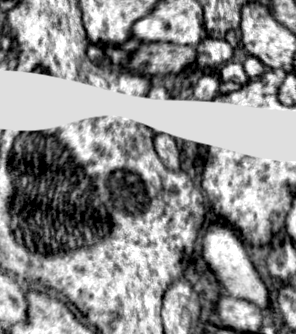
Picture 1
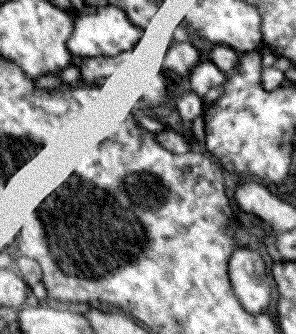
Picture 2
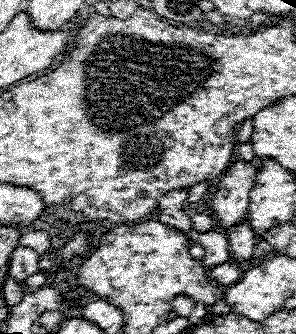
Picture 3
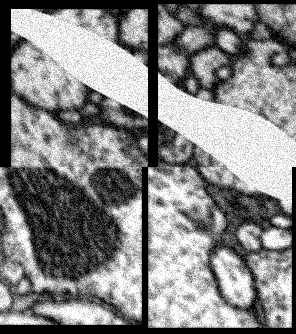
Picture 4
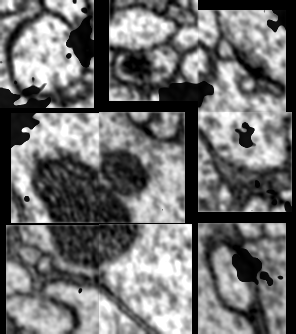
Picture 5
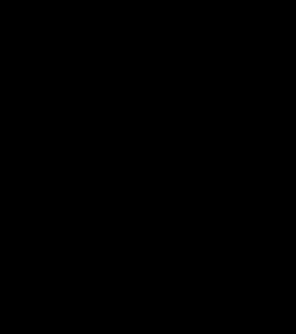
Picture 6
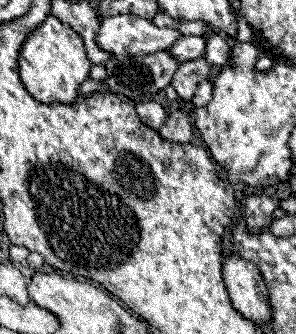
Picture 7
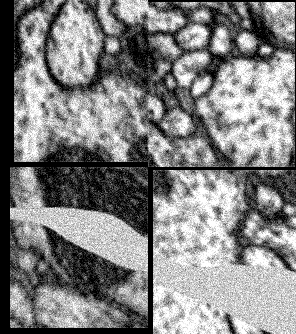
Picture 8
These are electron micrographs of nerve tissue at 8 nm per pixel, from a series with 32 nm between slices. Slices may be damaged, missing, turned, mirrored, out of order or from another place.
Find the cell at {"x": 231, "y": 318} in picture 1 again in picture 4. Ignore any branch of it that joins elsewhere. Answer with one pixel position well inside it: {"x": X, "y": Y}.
{"x": 274, "y": 239}

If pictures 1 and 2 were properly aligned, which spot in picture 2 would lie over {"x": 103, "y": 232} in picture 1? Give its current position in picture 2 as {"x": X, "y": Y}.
{"x": 140, "y": 240}

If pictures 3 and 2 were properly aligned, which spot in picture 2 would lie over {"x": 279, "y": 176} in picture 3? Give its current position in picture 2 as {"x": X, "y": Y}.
{"x": 83, "y": 33}

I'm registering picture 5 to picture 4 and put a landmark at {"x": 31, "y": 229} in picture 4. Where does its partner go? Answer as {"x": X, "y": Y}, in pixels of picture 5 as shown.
{"x": 51, "y": 215}

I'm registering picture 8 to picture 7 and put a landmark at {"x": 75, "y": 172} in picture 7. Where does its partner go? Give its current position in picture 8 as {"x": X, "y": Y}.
{"x": 91, "y": 154}

